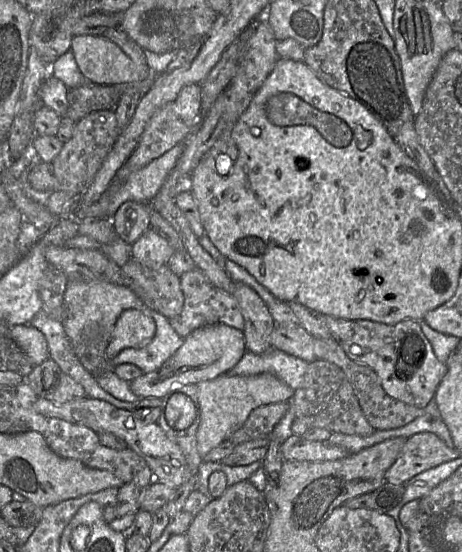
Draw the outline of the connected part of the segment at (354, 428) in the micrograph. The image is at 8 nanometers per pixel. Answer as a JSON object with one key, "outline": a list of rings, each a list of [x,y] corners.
{"outline":[[[317,359],[308,364],[303,387],[294,390],[289,402],[295,409],[296,419],[303,421],[309,428],[325,428],[331,432],[364,437],[375,431],[364,416],[345,373],[326,360]]]}

